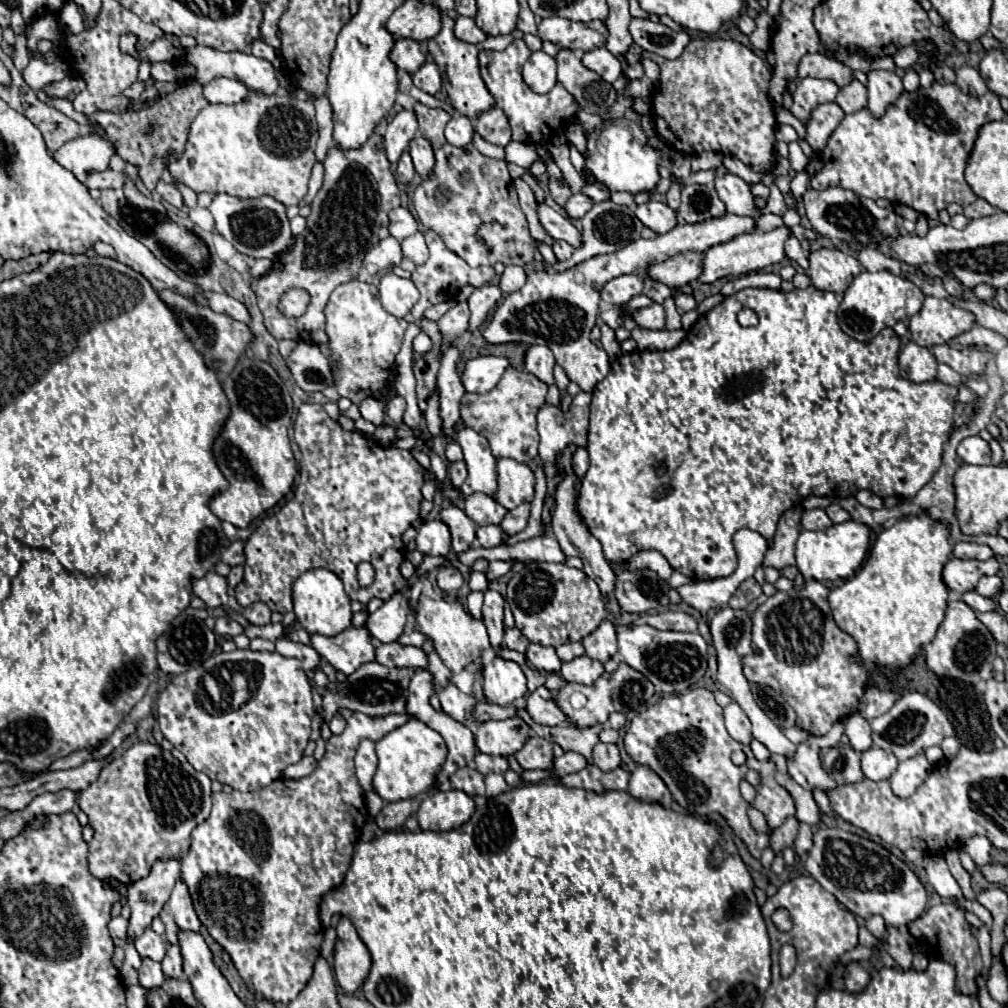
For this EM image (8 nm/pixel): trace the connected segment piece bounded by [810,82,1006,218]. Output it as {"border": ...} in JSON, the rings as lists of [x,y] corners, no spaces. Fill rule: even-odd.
{"border":[[[938,82],[914,92],[904,90],[880,118],[874,118],[868,108],[844,116],[820,152],[824,166],[810,178],[810,186],[816,190],[842,186],[870,200],[886,198],[892,202],[898,190],[900,204],[928,218],[938,218],[938,210],[944,210],[950,202],[966,206],[976,200],[964,180],[964,158],[972,150],[976,130],[984,122],[1004,116],[1006,112],[994,92],[968,96],[956,84]]]}

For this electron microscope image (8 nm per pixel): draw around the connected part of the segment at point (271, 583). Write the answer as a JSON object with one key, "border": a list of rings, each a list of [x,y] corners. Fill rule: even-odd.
{"border":[[[302,404],[298,408],[294,436],[302,450],[300,482],[294,488],[292,500],[286,502],[273,516],[264,518],[244,542],[244,580],[234,588],[238,604],[250,606],[254,602],[264,602],[272,612],[278,610],[280,614],[286,614],[292,608],[292,584],[300,574],[314,568],[326,568],[334,572],[344,582],[350,600],[358,600],[364,606],[372,598],[392,598],[392,594],[404,586],[404,578],[400,574],[400,564],[404,560],[402,534],[412,524],[412,520],[418,518],[424,468],[412,458],[408,450],[384,448],[360,432],[342,430],[342,426],[332,420],[320,404]],[[364,560],[370,562],[376,570],[376,578],[368,588],[360,588],[356,580],[356,566]]]}

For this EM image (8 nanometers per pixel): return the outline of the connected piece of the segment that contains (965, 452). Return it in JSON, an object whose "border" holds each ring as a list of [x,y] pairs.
{"border":[[[970,436],[960,442],[958,456],[966,464],[990,464],[990,446],[980,436]]]}

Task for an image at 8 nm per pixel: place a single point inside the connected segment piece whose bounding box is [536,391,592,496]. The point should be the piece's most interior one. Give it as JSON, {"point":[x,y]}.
{"point":[556,429]}

